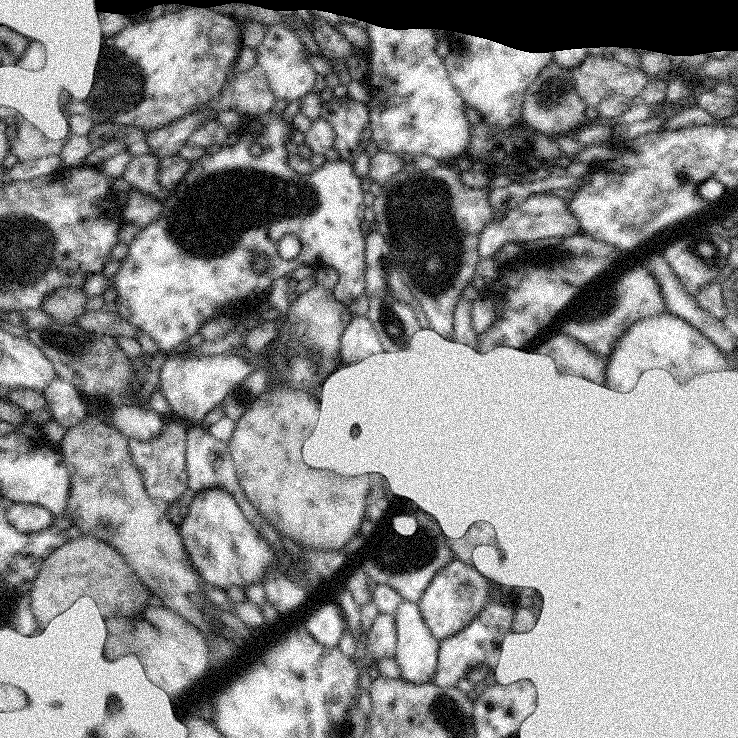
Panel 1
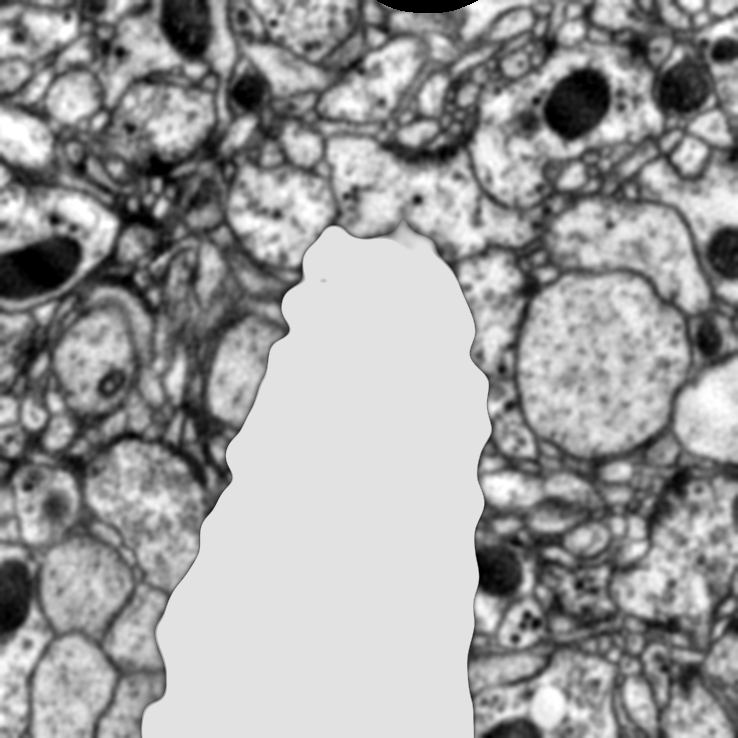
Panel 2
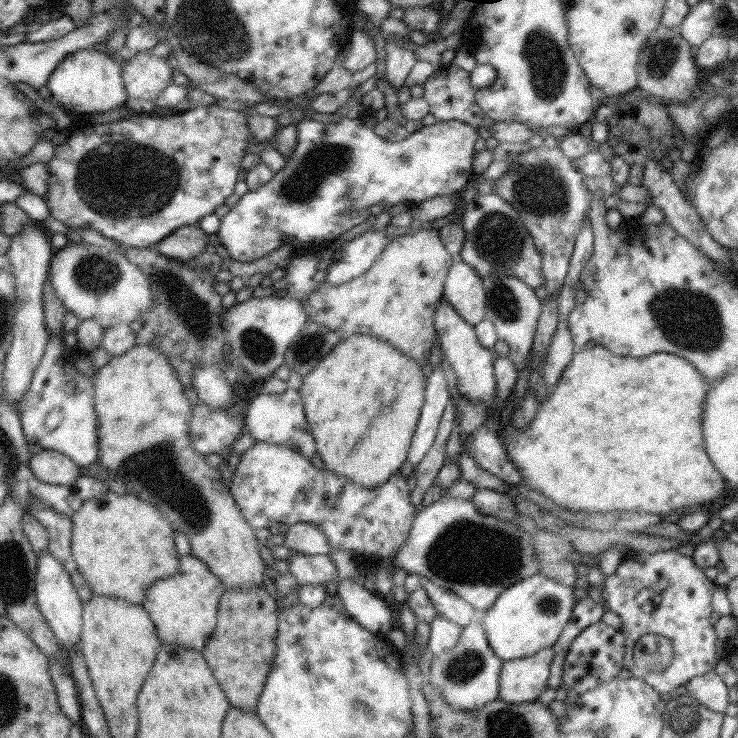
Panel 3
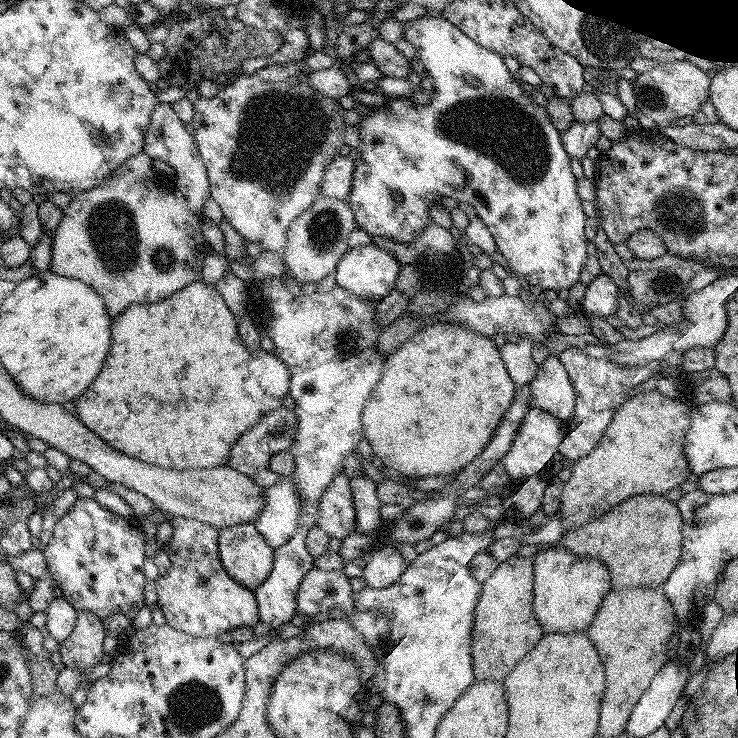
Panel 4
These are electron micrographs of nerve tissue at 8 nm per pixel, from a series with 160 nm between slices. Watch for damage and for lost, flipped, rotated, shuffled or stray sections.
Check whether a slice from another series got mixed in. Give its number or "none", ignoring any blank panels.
none

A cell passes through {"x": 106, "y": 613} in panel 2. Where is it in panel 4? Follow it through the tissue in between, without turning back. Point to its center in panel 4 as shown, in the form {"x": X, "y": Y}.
{"x": 638, "y": 535}

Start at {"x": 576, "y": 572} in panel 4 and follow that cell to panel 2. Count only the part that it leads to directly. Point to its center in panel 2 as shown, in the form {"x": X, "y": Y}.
{"x": 149, "y": 635}

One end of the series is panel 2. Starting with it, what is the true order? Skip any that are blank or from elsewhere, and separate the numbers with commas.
2, 3, 1, 4

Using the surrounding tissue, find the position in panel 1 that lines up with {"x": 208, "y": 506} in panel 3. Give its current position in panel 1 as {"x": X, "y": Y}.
{"x": 172, "y": 562}

